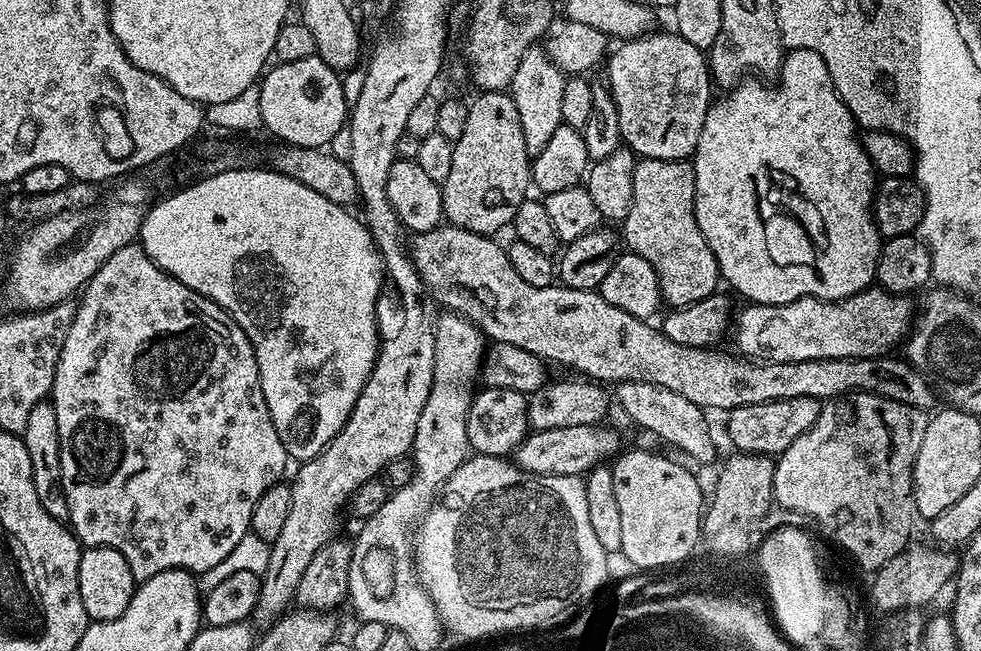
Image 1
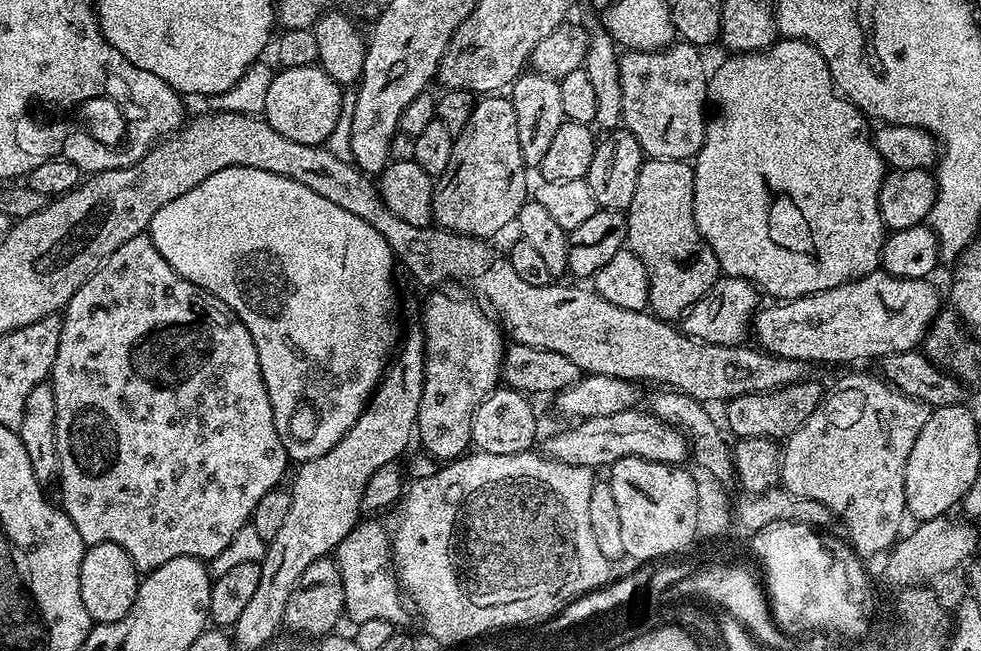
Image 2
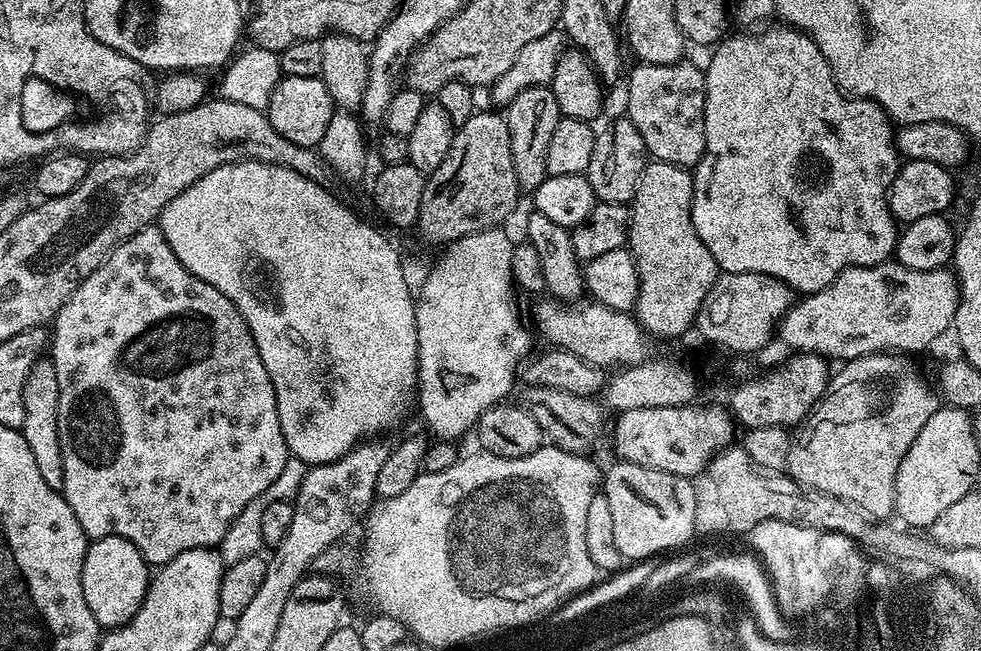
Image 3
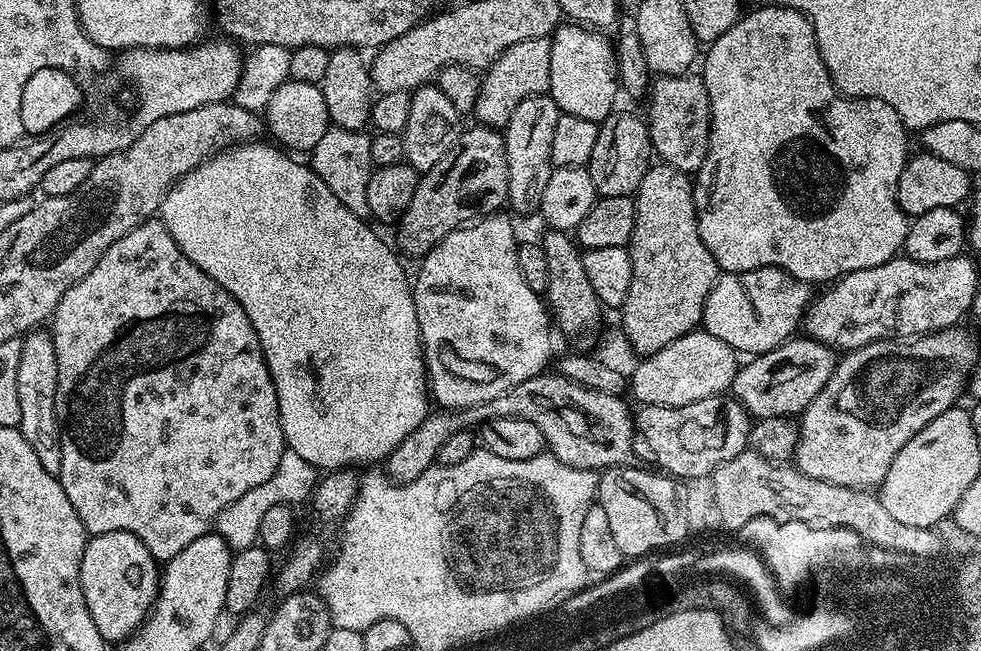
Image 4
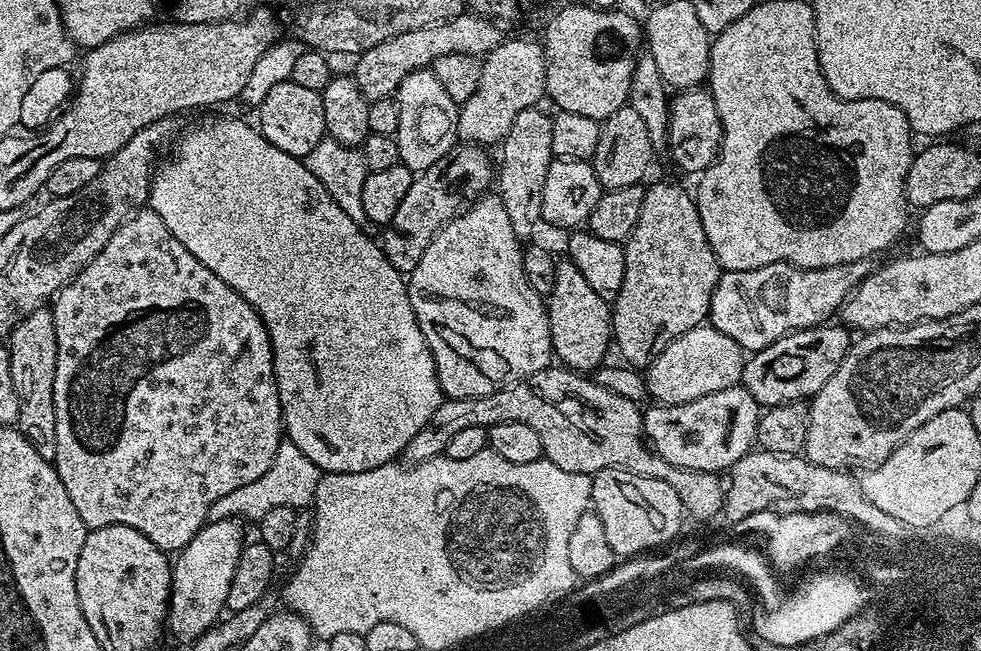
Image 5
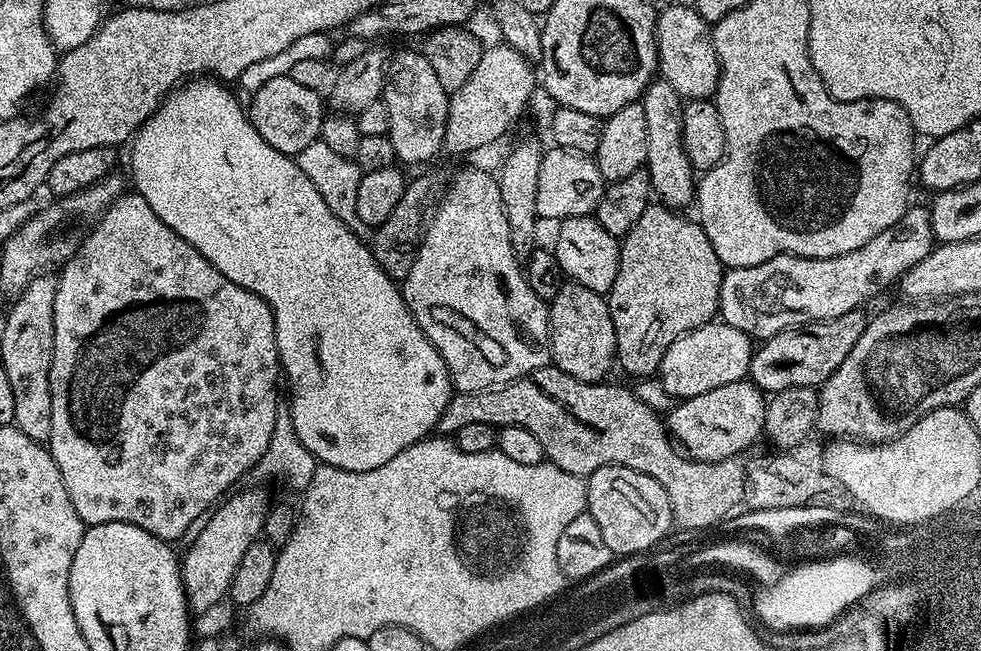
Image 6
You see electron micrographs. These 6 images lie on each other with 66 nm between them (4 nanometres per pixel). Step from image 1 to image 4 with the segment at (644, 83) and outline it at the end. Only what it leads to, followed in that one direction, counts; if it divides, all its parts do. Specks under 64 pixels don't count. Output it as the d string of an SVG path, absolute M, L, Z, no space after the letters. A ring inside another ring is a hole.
M699 75L662 76L653 79L646 97L646 123L652 139L652 151L663 163L689 174L700 171L708 153L712 133L710 98Z

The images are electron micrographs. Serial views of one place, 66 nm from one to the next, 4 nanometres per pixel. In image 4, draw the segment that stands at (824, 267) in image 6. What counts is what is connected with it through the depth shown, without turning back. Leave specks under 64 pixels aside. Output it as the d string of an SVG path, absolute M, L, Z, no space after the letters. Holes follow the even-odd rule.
M755 268L745 272L724 272L717 275L716 284L710 290L704 307L703 331L722 338L737 354L748 352L749 357L761 356L763 352L774 350L793 335L795 328L801 327L804 313L814 299L813 289L781 268Z

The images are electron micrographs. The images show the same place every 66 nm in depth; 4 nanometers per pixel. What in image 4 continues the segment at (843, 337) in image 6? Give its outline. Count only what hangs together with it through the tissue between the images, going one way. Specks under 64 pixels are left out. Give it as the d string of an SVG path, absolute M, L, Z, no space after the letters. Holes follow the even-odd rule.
M789 338L774 350L751 357L747 361L749 364L737 371L730 392L748 411L749 417L756 420L775 416L799 417L810 402L814 402L822 386L826 386L836 368L837 349L811 338L796 339Z

